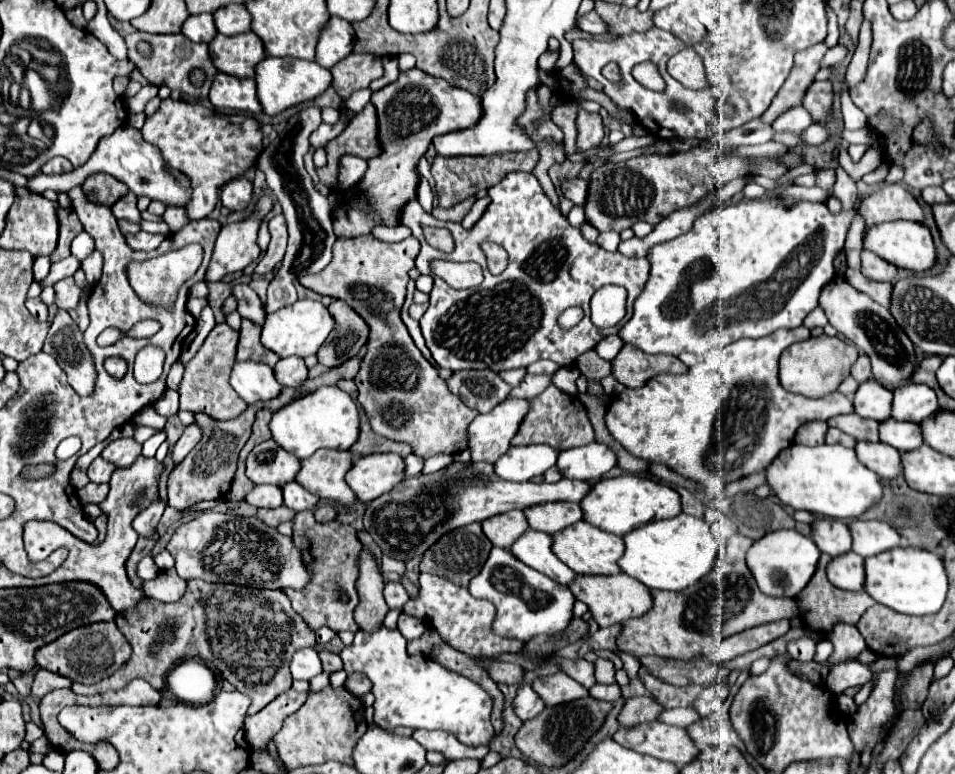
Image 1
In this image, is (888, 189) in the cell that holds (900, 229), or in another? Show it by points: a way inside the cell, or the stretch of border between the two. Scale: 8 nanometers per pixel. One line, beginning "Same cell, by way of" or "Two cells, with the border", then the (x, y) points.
Two cells, with the border (865, 230), (871, 229), (873, 226), (885, 222), (892, 222), (895, 220), (902, 219), (913, 221), (916, 223), (923, 223)

